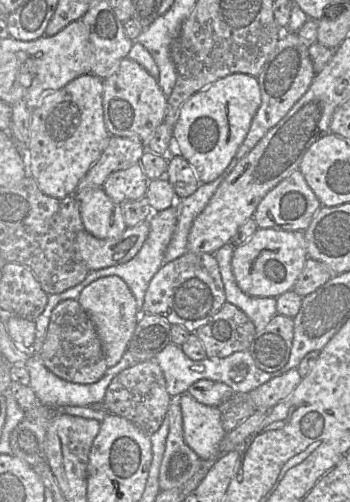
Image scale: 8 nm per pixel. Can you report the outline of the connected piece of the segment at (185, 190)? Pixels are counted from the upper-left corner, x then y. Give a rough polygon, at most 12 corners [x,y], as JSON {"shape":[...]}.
{"shape":[[172,147],[166,179],[178,199],[201,184],[190,163]]}

